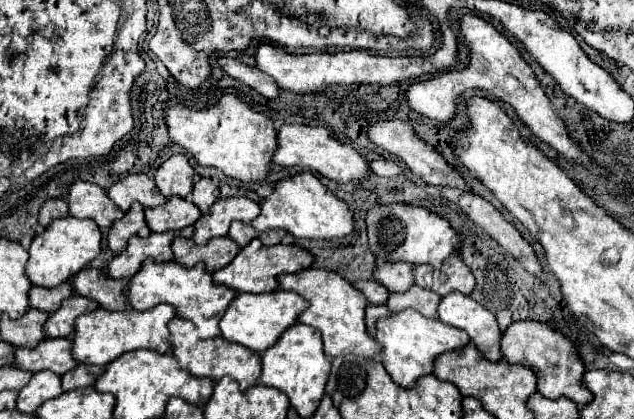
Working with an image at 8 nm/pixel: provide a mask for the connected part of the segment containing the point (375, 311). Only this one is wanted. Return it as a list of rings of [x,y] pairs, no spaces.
[[[370,304],[370,306],[366,308],[366,324],[370,324],[370,328],[366,328],[366,330],[368,330],[370,336],[374,336],[376,320],[382,318],[382,316],[390,316],[390,312],[386,310],[386,306],[372,306],[372,304]]]

